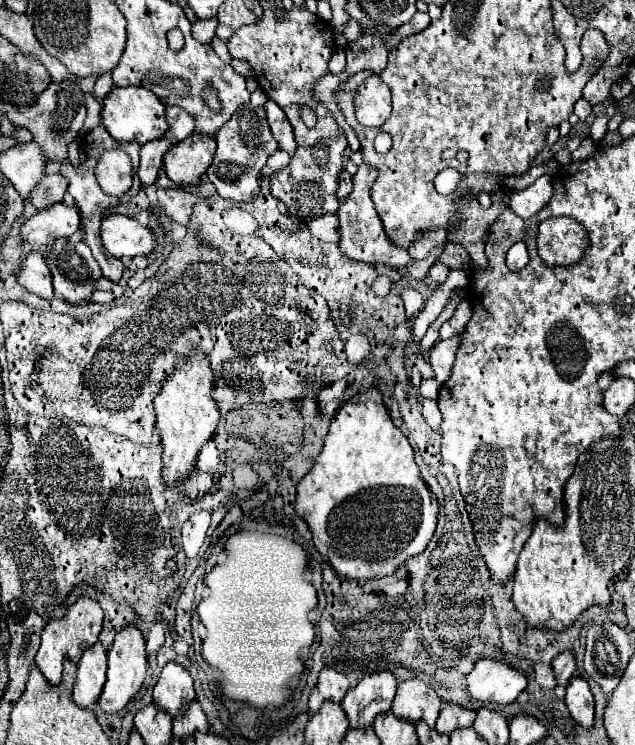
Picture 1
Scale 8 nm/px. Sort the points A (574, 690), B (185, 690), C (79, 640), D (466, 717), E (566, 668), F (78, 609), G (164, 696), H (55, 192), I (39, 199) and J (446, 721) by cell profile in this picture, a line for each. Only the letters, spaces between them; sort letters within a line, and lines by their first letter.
A
B G
C F
D J
E
H I

